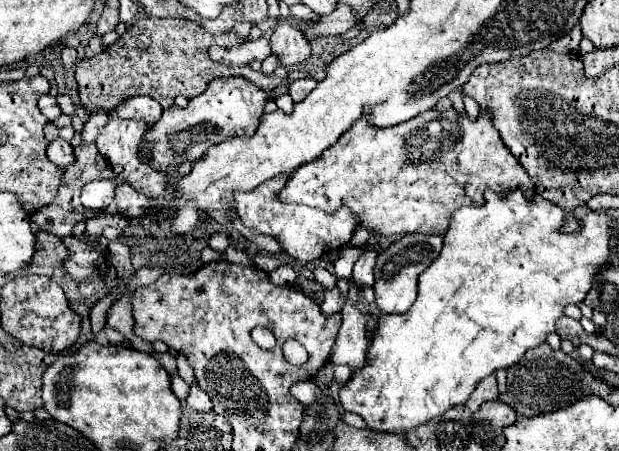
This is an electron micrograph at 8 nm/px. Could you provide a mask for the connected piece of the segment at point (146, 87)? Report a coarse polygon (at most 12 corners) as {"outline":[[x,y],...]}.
{"outline":[[140,18],[118,42],[74,66],[90,114],[150,96],[162,108],[210,80],[266,76],[222,66],[208,46],[234,46],[190,20]]}

